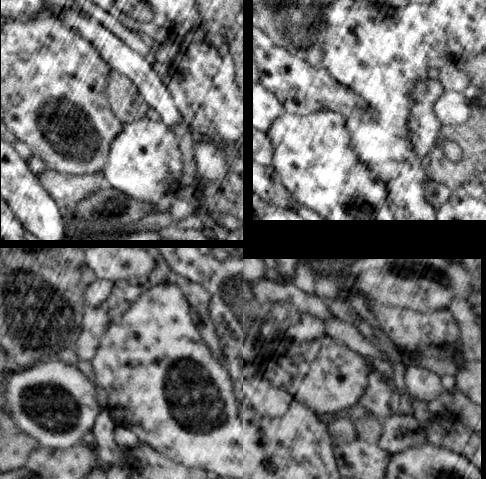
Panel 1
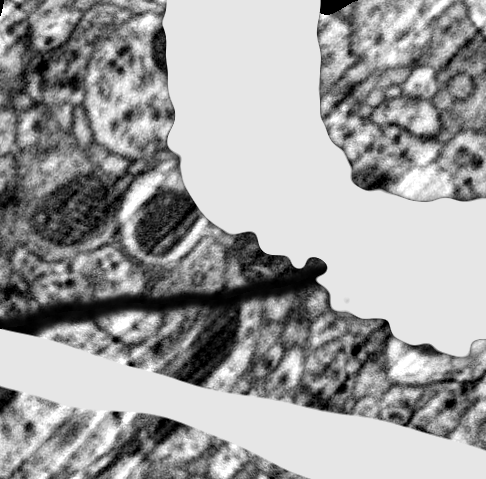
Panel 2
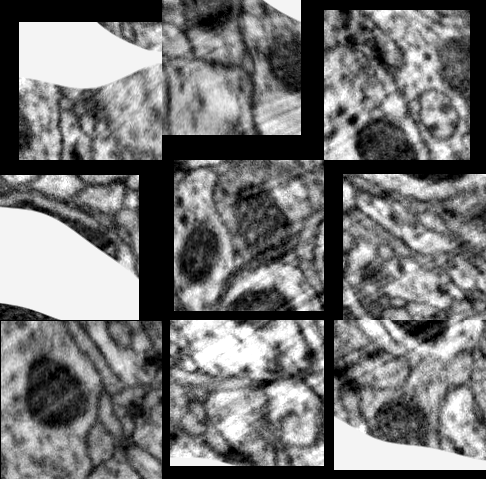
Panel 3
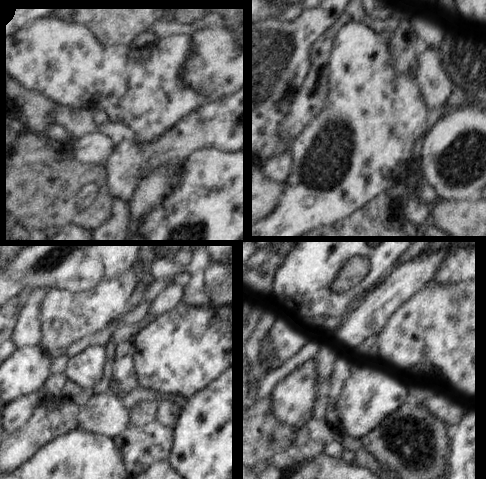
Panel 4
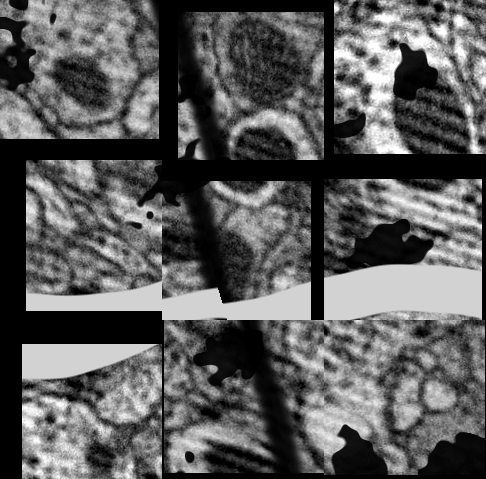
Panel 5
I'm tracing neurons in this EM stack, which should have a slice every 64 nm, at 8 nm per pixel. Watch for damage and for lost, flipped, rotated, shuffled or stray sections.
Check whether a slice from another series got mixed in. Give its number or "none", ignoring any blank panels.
none

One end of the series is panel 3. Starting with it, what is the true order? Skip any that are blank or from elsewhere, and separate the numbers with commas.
3, 2, 5, 1, 4

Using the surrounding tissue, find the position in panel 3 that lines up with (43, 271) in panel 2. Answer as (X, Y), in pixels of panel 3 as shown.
(204, 193)

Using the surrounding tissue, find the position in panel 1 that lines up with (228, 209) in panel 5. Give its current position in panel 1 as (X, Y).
(30, 449)

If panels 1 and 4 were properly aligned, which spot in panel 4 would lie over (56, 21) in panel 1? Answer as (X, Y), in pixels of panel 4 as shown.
(425, 280)

